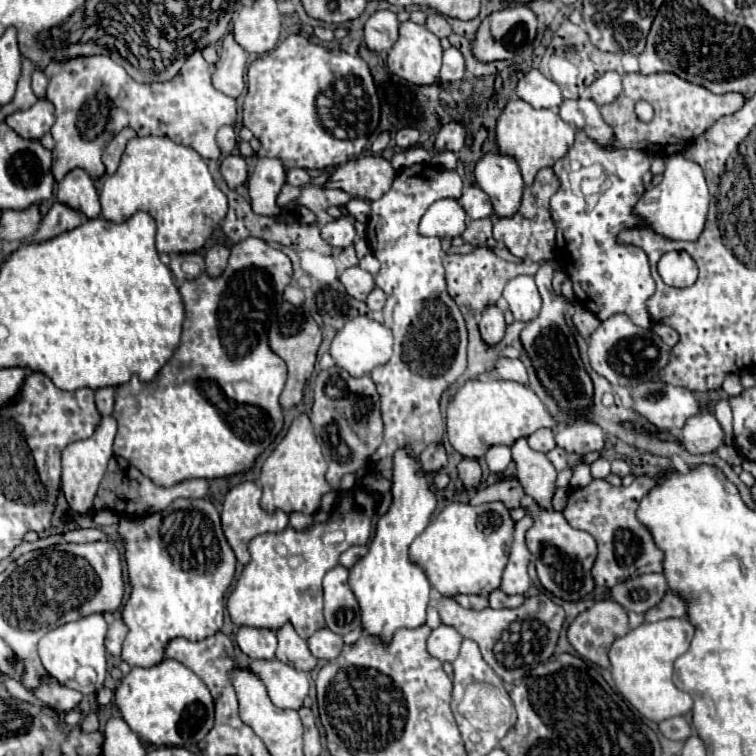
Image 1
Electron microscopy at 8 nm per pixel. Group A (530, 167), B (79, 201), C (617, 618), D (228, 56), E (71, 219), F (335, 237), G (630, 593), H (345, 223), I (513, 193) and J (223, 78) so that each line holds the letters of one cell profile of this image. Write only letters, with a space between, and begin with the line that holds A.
A
B
C
D J
E
F H
G
I

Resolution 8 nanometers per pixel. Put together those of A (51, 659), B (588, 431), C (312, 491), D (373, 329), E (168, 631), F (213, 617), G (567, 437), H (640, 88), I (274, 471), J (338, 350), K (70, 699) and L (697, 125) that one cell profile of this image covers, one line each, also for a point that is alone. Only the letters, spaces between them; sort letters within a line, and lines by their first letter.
A
B G
C I
D J
E F
H L
K

